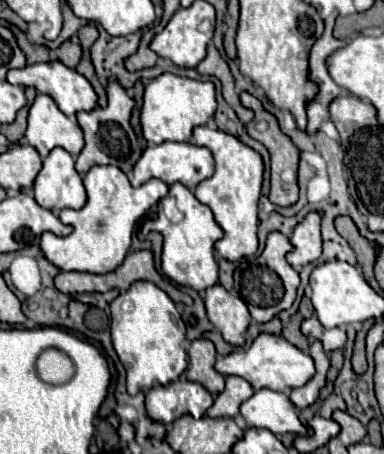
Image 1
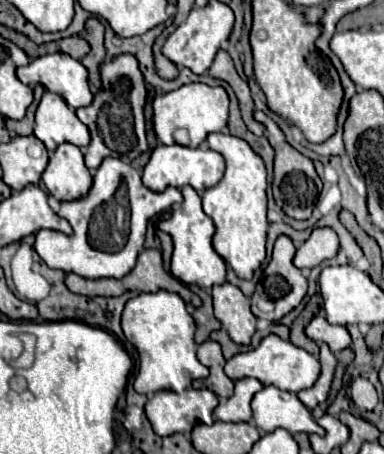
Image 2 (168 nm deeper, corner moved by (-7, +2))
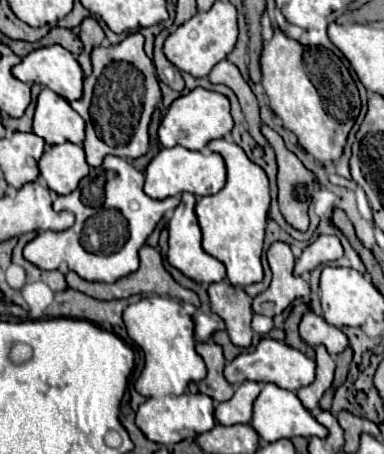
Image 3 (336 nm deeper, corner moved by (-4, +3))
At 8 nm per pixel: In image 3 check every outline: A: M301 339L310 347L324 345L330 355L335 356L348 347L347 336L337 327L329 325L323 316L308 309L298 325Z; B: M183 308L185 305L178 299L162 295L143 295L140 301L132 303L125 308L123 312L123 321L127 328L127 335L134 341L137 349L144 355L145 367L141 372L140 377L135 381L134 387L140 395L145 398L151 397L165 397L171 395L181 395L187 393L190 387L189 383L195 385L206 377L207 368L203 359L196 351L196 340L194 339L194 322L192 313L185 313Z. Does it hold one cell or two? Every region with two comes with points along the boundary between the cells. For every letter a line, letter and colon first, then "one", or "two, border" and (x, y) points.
A: one
B: one

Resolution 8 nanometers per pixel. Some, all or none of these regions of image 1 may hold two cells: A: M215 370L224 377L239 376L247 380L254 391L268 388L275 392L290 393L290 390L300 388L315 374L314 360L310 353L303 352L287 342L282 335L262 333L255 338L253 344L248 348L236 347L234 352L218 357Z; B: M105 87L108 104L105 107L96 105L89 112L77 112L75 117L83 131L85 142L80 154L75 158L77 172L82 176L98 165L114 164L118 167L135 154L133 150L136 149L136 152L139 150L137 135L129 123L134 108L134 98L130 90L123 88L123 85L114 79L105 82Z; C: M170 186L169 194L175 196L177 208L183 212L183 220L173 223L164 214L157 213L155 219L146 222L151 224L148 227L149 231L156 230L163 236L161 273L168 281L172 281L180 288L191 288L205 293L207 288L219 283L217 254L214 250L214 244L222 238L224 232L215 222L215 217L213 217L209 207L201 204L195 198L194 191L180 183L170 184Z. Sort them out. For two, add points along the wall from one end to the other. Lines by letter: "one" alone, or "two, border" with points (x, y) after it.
A: one
B: one
C: one

